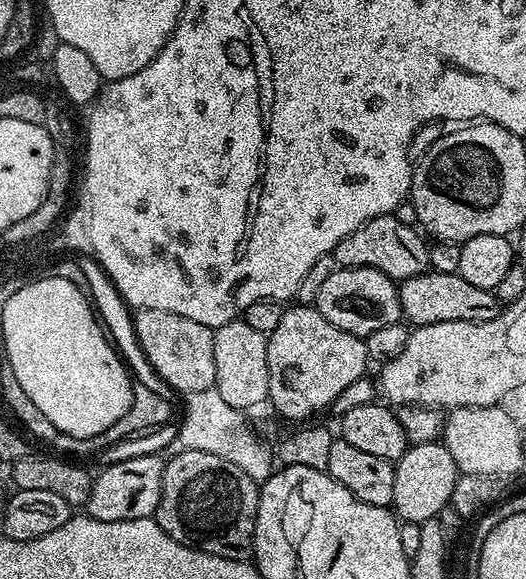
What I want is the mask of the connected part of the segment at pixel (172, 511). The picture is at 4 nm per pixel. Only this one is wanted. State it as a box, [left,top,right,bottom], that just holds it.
[155,449,259,561]

